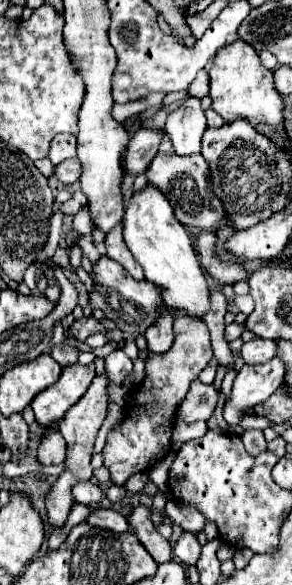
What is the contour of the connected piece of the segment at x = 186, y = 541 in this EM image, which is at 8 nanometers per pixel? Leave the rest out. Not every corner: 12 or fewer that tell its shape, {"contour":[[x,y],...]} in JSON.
{"contour":[[184,531],[174,555],[186,565],[196,565],[200,543],[196,533]]}

